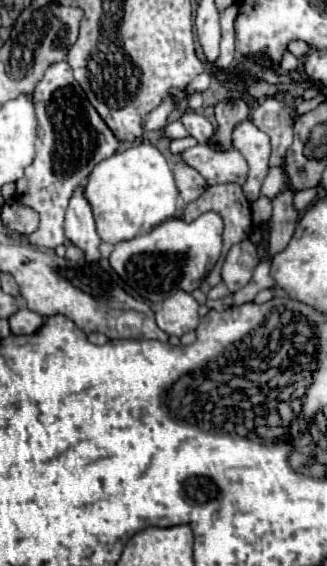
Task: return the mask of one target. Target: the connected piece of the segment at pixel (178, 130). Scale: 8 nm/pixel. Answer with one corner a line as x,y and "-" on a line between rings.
171,121
171,123
167,123
165,127
163,127
163,133
165,133
165,137
167,139
181,139
181,137
187,137
189,133
185,131
185,127
179,123
179,121

